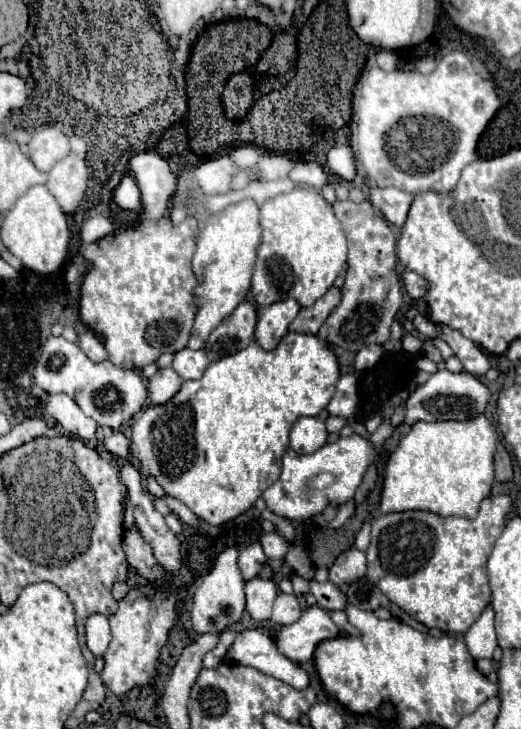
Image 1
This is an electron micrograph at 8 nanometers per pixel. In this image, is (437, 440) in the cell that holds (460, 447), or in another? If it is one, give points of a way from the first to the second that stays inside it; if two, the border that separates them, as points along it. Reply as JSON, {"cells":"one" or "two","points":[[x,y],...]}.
{"cells":"one","points":[[440,430]]}

